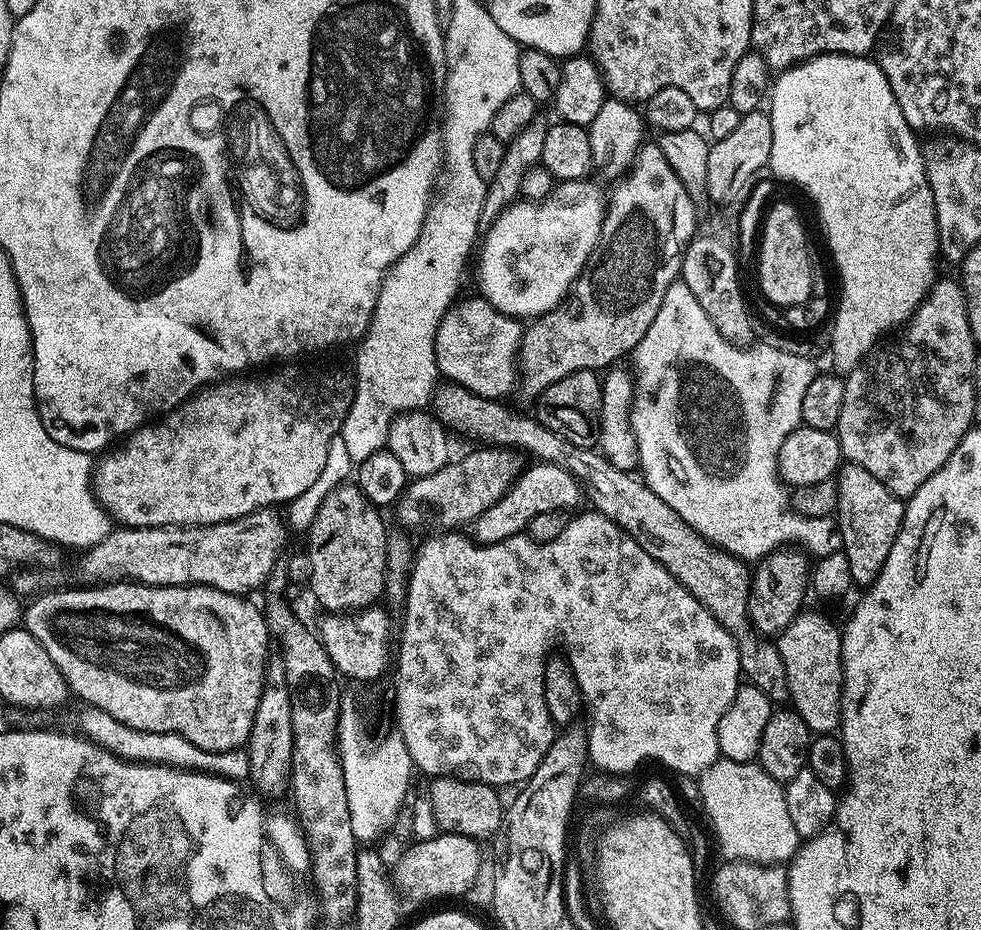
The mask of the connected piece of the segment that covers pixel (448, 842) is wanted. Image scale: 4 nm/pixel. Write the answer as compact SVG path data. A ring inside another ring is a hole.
M440 832L429 840L416 840L413 845L413 848L405 850L404 857L397 862L396 868L394 864L394 879L405 893L408 891L420 900L436 900L439 896L460 896L475 886L476 879L480 876L481 845L477 841L457 832Z

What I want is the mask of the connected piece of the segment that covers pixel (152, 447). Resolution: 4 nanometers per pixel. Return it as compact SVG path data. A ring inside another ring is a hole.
M260 376L257 380L240 379L244 378L228 378L197 392L192 399L181 404L168 415L136 429L121 443L125 443L121 448L113 447L107 454L99 457L94 474L94 490L105 511L115 521L125 528L171 528L220 524L223 520L237 520L249 516L251 512L268 510L276 506L272 504L287 505L294 498L298 498L298 494L310 490L314 482L318 482L322 474L322 466L326 466L326 454L330 454L330 442L340 434L340 427L344 424L346 414L352 405L353 381L343 380L340 376Z

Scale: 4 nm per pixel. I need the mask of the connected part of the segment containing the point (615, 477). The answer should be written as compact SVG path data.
M451 382L445 383L441 387L440 393L435 395L434 408L435 404L435 415L445 427L452 430L462 428L464 433L474 438L480 438L483 443L490 446L508 450L518 448L530 452L533 459L545 464L562 466L568 473L575 476L584 487L586 498L587 500L589 498L593 511L610 518L620 529L630 534L634 538L634 542L638 542L638 546L642 546L642 550L646 550L646 554L650 554L650 558L654 558L659 564L666 566L666 570L670 570L670 574L674 574L674 578L678 582L682 582L682 586L686 586L686 590L690 590L694 594L694 598L698 598L698 602L702 602L702 606L706 606L706 610L710 610L710 614L714 614L714 618L718 618L718 622L722 622L724 629L736 640L743 679L749 684L758 686L758 690L762 690L762 694L766 694L766 698L770 698L773 702L788 700L786 666L782 666L782 654L778 654L775 643L771 639L759 638L755 629L748 623L748 591L752 585L752 578L749 565L745 561L739 560L737 556L729 555L728 552L721 551L720 548L713 547L712 544L697 535L688 524L682 522L682 518L678 518L678 514L674 514L674 510L670 510L670 506L666 506L666 502L662 502L662 498L658 498L658 494L654 494L654 490L650 490L650 486L645 484L643 479L633 473L618 470L604 457L603 453L595 449L574 446L569 440L562 438L548 427L542 426L534 416L520 414L506 407L506 404L501 401L484 399L480 395L466 390L460 384Z

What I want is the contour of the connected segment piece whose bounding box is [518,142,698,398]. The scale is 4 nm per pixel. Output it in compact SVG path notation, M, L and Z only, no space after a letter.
M652 142L641 143L640 151L633 157L630 167L623 173L624 176L612 188L612 197L607 197L606 207L604 210L604 219L600 223L600 233L598 234L598 242L594 246L594 250L590 254L590 258L586 262L586 266L578 274L576 283L572 285L571 293L564 297L564 303L560 307L544 313L542 316L535 317L531 321L532 325L524 328L524 337L520 340L520 355L518 357L518 372L522 377L522 388L524 384L524 392L529 398L535 398L550 387L554 382L558 382L562 378L566 378L575 372L590 372L593 370L604 370L609 366L615 365L619 356L631 353L637 346L638 342L642 342L642 338L646 334L646 330L650 330L650 322L654 322L654 314L658 314L658 306L662 306L662 298L666 298L666 290L670 290L672 284L677 283L680 276L680 261L684 255L684 249L688 243L697 235L696 229L696 204L693 193L678 178L678 174L674 174L674 170L670 170L670 162L666 162L666 158L662 158L662 150L659 143Z

